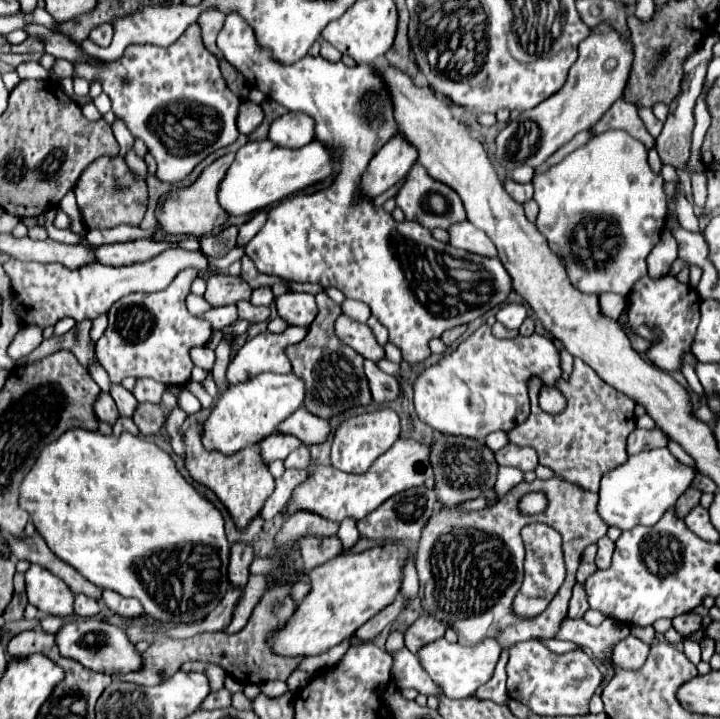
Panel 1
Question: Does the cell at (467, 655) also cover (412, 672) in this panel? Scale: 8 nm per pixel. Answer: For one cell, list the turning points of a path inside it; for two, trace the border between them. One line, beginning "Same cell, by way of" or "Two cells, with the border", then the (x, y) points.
Two cells, with the border (417, 655), (420, 665), (424, 668), (424, 671), (427, 672), (427, 674), (431, 677), (431, 680), (433, 680), (433, 682), (437, 684), (441, 692)

